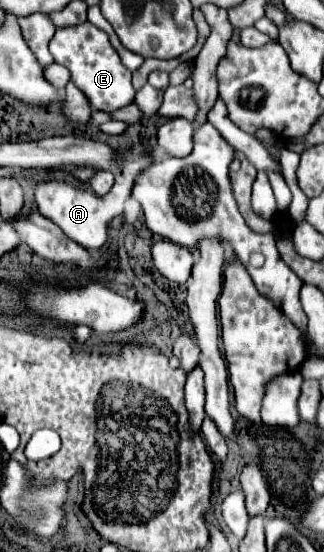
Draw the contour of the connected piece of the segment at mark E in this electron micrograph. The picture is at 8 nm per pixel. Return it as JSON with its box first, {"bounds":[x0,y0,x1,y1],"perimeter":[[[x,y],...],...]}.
{"bounds":[49,22,135,112],"perimeter":[[[91,22],[57,30],[49,50],[55,62],[71,72],[71,82],[87,96],[89,106],[93,110],[115,112],[135,100],[135,90],[131,86],[131,72],[121,64],[119,54],[111,46],[107,34],[91,26]]]}

